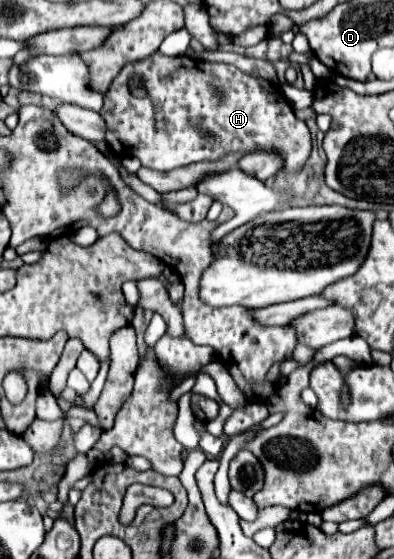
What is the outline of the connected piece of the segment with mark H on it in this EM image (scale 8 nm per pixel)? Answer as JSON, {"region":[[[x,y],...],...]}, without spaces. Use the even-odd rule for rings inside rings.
{"region":[[[155,52],[145,60],[125,64],[105,94],[105,106],[101,108],[101,116],[107,124],[105,142],[119,158],[135,156],[141,160],[143,166],[161,172],[191,166],[197,162],[215,162],[233,152],[251,154],[257,150],[269,150],[279,154],[283,158],[281,170],[295,172],[307,164],[311,154],[311,134],[307,124],[295,118],[293,108],[275,84],[263,78],[249,76],[231,64],[213,64],[193,60],[189,56],[165,56]],[[131,74],[139,74],[141,78],[145,78],[145,98],[135,98],[129,92],[127,80]]]}

